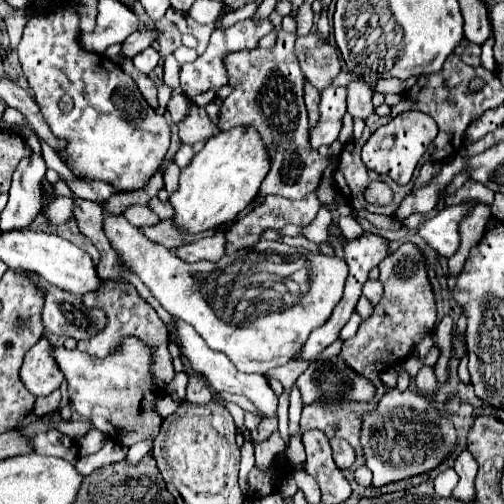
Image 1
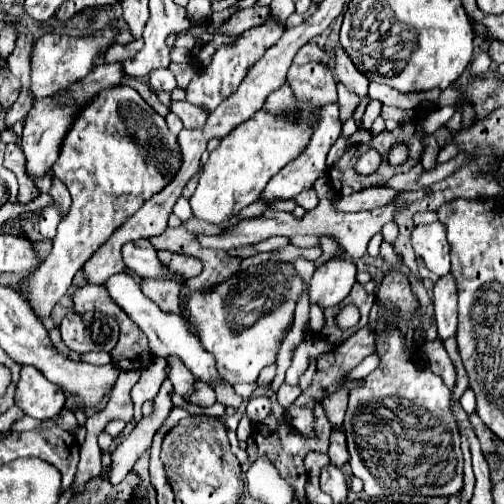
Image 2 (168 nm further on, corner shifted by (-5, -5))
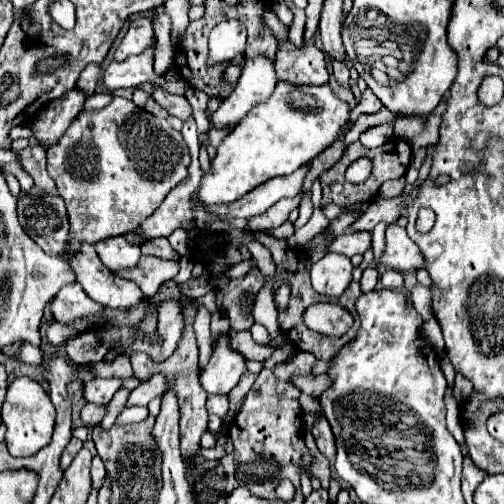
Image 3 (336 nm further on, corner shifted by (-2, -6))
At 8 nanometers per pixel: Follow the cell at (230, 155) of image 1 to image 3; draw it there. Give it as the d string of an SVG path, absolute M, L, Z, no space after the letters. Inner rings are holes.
M278 82L272 96L264 104L252 108L218 146L212 168L202 178L198 190L200 202L206 206L230 204L270 178L292 174L330 148L348 122L350 108L332 92L330 84L296 86Z

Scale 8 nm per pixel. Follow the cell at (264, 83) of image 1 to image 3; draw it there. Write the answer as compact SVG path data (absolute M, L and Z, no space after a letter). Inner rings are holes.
M311 199L301 201L298 210L299 215L297 220L294 222L295 229L301 228L309 221L314 210Z

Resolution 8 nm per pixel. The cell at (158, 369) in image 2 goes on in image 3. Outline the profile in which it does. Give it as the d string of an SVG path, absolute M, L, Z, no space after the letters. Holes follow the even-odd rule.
M98 455L94 456L92 459L90 473L92 479L92 488L99 490L104 481L106 469L104 463Z

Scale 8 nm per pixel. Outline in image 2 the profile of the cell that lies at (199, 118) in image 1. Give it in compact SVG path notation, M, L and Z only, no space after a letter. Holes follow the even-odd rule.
M173 101L171 111L183 121L185 129L199 129L207 121L207 113L201 107L187 101Z

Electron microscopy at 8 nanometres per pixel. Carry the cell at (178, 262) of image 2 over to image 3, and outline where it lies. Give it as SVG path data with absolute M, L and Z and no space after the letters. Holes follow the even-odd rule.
M142 256L136 264L136 268L128 270L112 270L112 274L132 280L138 288L142 288L144 296L152 296L152 292L158 292L158 286L166 280L172 280L178 274L178 262L162 260L156 256Z

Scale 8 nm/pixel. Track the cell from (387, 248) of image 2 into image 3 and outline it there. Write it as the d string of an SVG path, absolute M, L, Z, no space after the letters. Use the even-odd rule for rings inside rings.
M380 222L372 230L372 249L373 249L373 253L374 253L374 261L376 264L380 264L380 258L384 252L385 230L386 230L387 226L388 225L386 223Z

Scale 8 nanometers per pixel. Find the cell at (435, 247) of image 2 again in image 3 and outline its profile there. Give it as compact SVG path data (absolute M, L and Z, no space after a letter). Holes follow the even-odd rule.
M390 224L386 228L386 248L380 258L380 266L392 268L398 272L416 272L424 268L424 258L420 248L408 238L406 230L398 224Z

